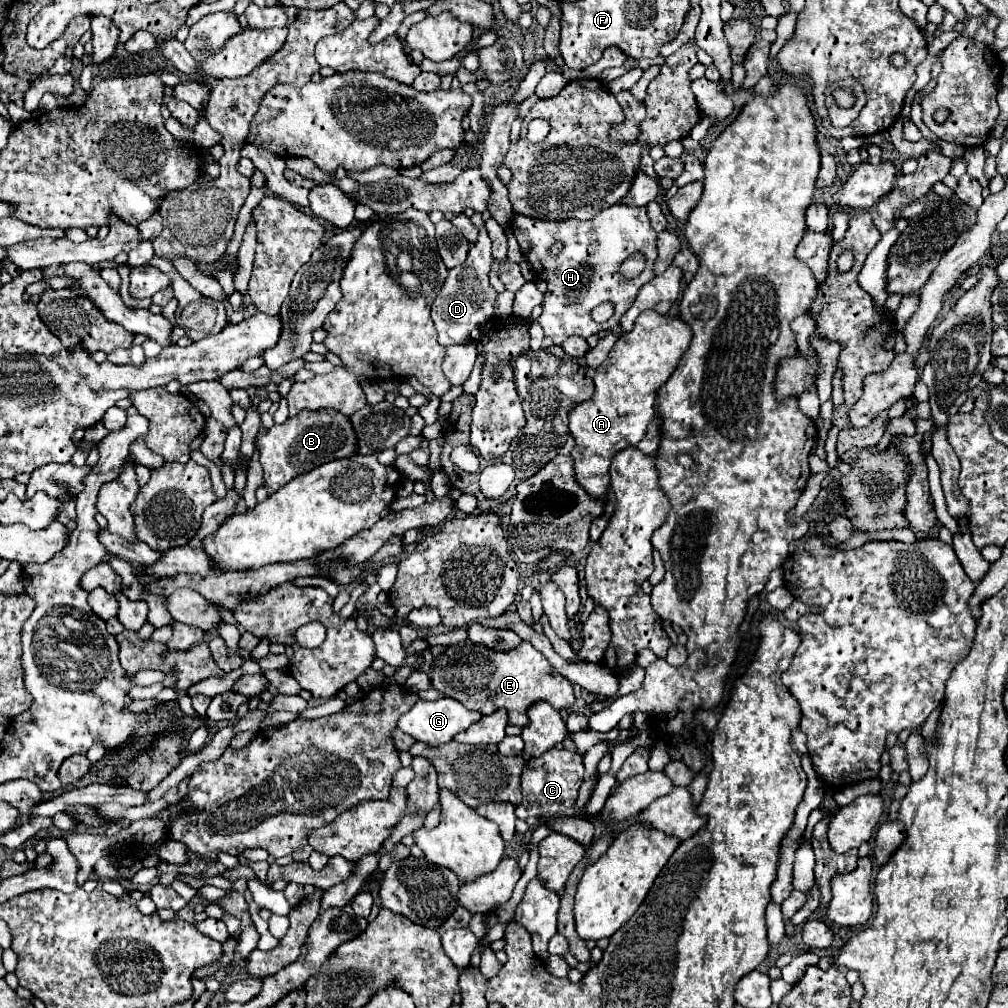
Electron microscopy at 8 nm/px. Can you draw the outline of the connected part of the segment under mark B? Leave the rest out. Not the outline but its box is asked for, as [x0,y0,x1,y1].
[257,409,357,491]

